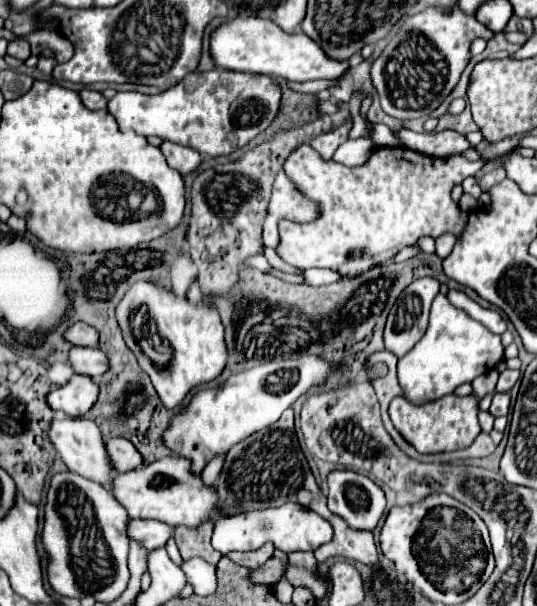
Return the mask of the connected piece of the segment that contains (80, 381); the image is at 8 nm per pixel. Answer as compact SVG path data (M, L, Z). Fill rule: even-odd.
M75 374L65 386L53 388L47 402L49 408L53 408L55 412L63 412L67 416L83 416L97 402L97 392L99 388L97 384L93 384L91 378Z

